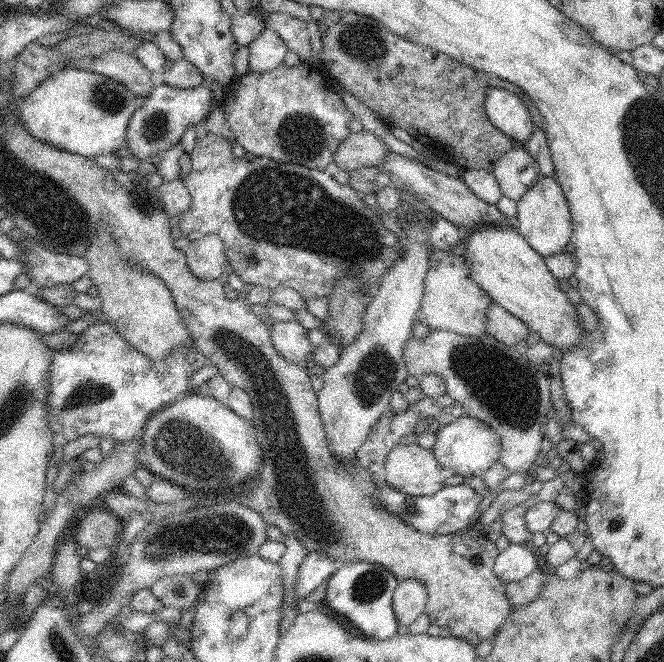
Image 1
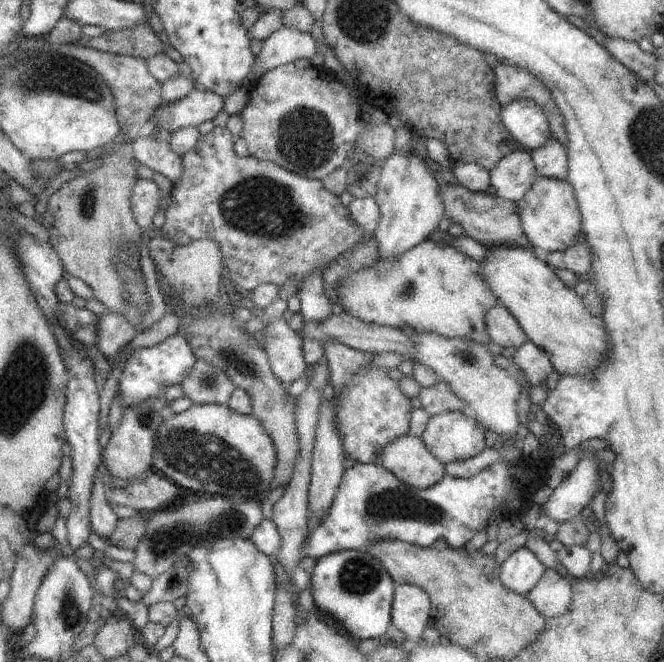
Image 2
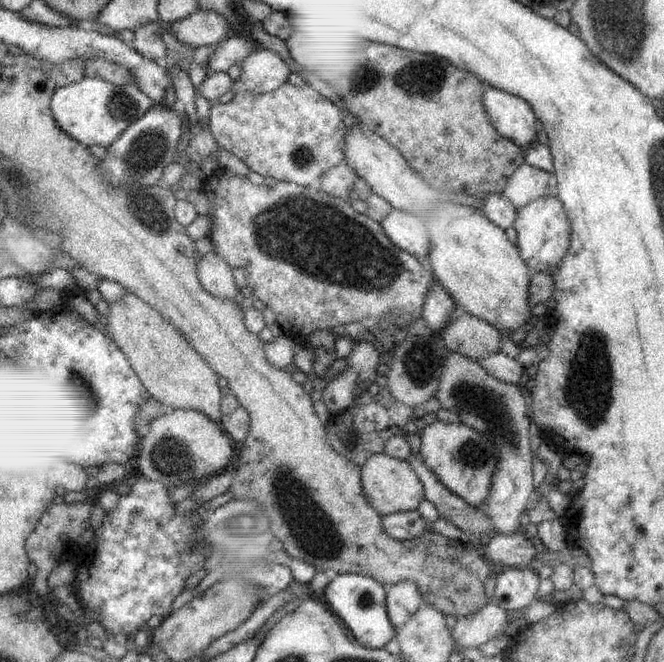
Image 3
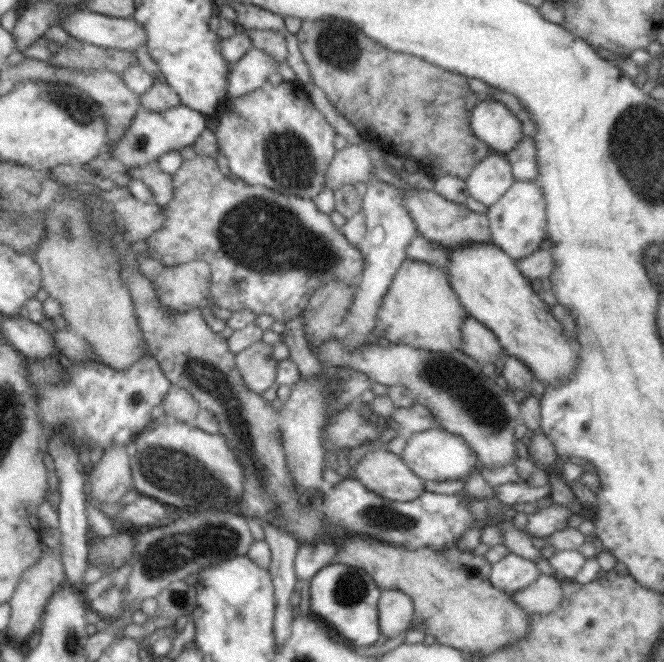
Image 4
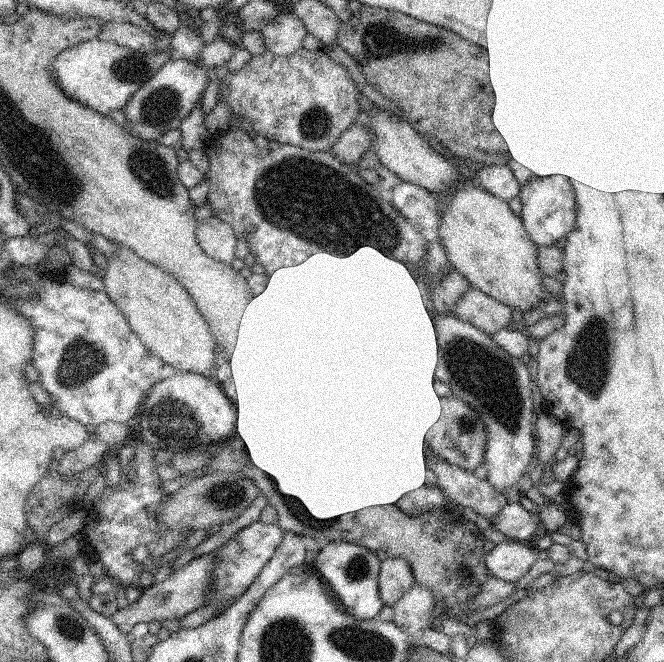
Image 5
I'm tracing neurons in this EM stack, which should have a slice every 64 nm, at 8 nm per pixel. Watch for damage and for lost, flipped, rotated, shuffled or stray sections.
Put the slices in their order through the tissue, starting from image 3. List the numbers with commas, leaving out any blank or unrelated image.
3, 5, 1, 4, 2

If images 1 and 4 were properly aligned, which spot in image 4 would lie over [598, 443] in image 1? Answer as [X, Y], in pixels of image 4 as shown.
[584, 464]

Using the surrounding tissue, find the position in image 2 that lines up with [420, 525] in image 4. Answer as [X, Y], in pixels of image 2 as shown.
[437, 514]

